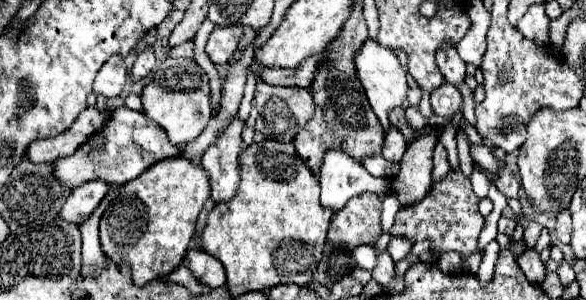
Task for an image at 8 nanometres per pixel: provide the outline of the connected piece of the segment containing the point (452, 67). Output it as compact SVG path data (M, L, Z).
M443 43L435 55L437 67L443 73L445 81L451 85L459 85L465 79L465 61L459 57L457 49L449 43Z

